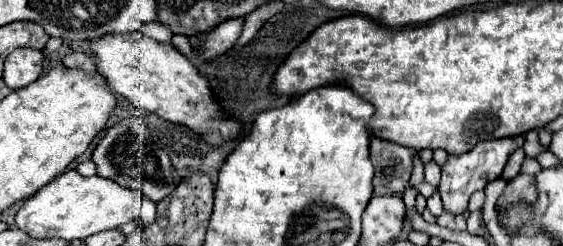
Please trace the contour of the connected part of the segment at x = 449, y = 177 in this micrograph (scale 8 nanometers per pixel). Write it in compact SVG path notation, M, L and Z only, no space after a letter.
M512 136L512 138L498 138L498 140L482 140L478 142L470 152L464 154L450 154L446 164L442 166L442 180L438 184L438 192L444 202L444 210L452 214L464 214L468 210L468 200L472 192L484 190L484 186L496 178L500 178L504 164L508 156L524 144L524 136Z

